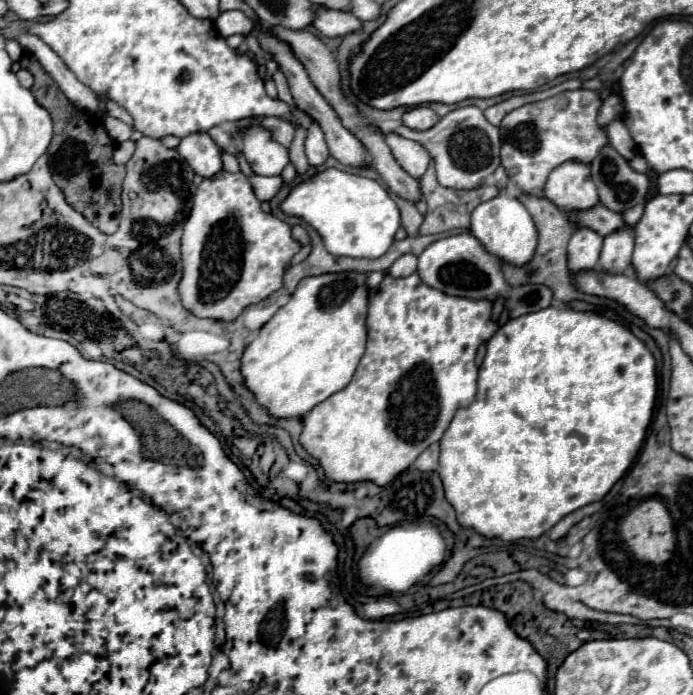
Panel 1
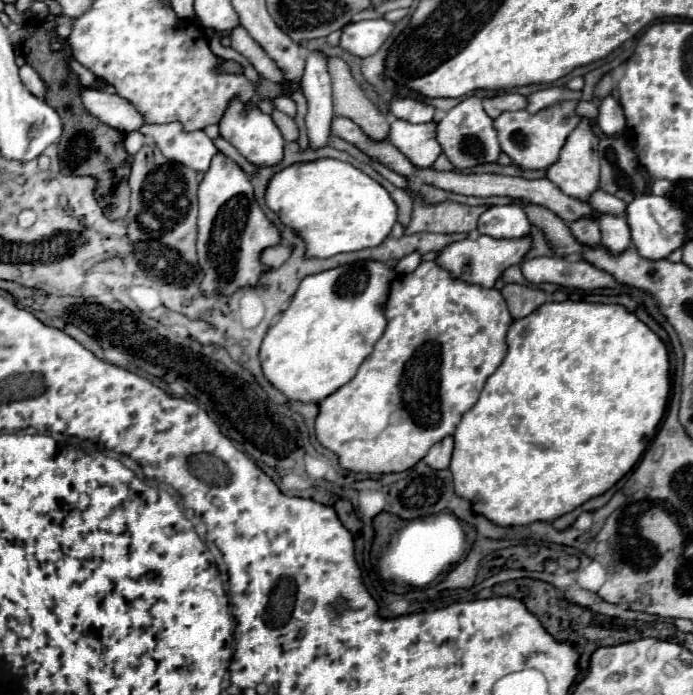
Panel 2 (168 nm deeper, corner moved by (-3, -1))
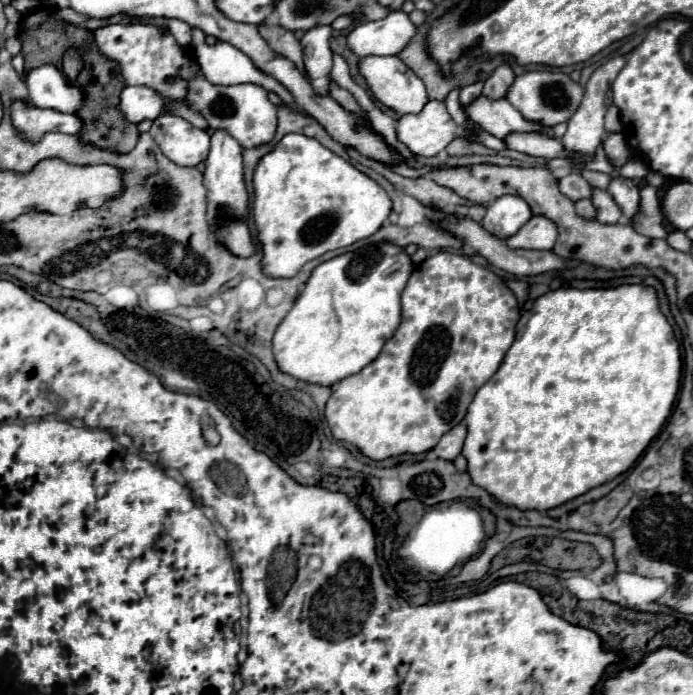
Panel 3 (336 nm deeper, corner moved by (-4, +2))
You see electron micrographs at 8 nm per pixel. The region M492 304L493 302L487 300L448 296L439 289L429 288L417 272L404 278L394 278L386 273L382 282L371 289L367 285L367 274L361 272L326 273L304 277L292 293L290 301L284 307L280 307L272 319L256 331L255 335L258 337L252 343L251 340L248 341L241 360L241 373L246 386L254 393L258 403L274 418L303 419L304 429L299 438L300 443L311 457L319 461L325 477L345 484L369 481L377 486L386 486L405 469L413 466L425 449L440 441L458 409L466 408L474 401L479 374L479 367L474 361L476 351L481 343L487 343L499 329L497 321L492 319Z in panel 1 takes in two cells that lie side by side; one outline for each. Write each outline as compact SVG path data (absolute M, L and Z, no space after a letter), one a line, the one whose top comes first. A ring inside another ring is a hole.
M361 272L326 273L304 277L304 279L298 283L295 292L292 293L290 301L288 301L284 307L280 307L272 319L267 321L260 330L256 331L255 335L258 335L258 337L256 337L252 343L251 340L248 341L241 360L242 376L244 376L246 386L248 386L250 391L256 396L258 403L266 408L274 418L303 418L303 415L309 413L318 403L322 403L322 401L328 399L330 395L344 389L344 387L350 383L358 367L358 362L360 362L366 350L368 332L366 316L368 314L369 290L367 285L367 274Z
M417 272L412 273L409 277L394 278L390 274L385 274L382 282L376 287L369 290L368 314L366 316L367 325L367 345L365 353L358 362L358 367L350 383L337 393L328 397L328 399L318 403L314 409L303 415L304 429L300 435L300 443L303 448L319 461L322 466L325 477L332 481L344 482L345 484L369 481L377 486L386 486L390 484L405 469L413 466L417 457L428 449L430 445L437 443L444 436L452 418L458 409L466 408L472 404L477 394L477 380L479 367L476 365L476 351L481 343L487 343L495 335L499 326L497 321L492 319L493 302L487 300L469 300L466 297L448 296L447 293L440 292L439 289L429 288L424 284Z

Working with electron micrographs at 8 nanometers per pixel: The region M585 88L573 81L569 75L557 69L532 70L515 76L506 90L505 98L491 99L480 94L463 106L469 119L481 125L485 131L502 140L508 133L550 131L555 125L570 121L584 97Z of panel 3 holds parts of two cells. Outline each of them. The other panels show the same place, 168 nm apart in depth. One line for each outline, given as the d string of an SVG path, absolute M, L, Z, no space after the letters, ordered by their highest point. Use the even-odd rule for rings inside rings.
M557 69L532 70L515 76L512 85L506 90L505 99L517 111L520 111L526 121L532 121L550 131L555 125L570 121L584 97L585 88L573 81L569 75Z
M480 94L469 105L463 106L463 110L469 119L500 140L512 132L544 131L540 125L526 121L505 98L491 99Z

